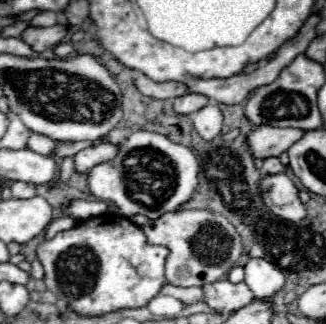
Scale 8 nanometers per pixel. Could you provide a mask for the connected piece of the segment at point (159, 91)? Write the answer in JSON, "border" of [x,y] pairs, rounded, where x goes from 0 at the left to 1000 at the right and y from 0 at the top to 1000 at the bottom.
{"border":[[[426,228],[414,241],[414,272],[457,296],[457,302],[482,302],[482,309],[506,309],[506,302],[543,302],[543,296],[561,296],[574,284],[567,259],[549,259],[549,253],[469,253],[463,241],[451,241],[445,228]]]}

